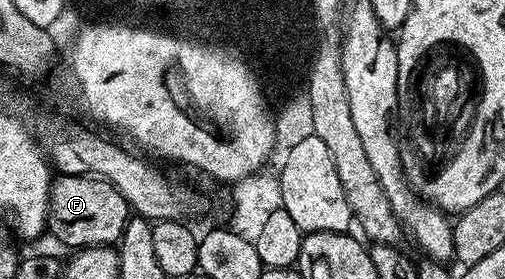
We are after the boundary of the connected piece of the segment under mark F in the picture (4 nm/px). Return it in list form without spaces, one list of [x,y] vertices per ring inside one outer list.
[[[60,175],[52,182],[47,228],[50,235],[71,249],[117,244],[129,218],[128,202],[106,179]]]

